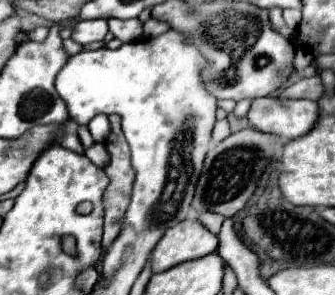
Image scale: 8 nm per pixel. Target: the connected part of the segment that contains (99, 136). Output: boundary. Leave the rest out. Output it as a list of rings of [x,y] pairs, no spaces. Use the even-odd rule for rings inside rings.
[[[96,115],[96,117],[88,123],[88,129],[90,129],[94,141],[104,143],[104,139],[106,139],[108,133],[110,133],[110,121],[108,121],[106,115]]]

